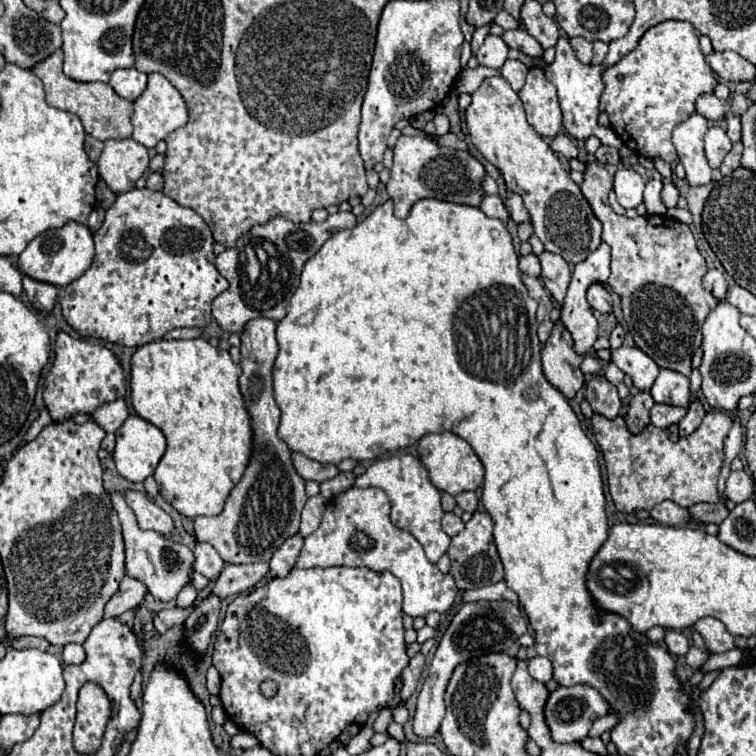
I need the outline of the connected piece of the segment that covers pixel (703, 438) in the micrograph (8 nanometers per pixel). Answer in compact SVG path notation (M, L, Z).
M709 411L697 431L673 443L667 437L667 431L653 425L647 425L639 435L631 435L623 417L605 419L593 415L593 433L603 451L607 485L617 511L635 513L639 509L653 509L667 499L685 509L695 503L719 503L717 479L723 461L723 439L731 429L731 423L727 413Z

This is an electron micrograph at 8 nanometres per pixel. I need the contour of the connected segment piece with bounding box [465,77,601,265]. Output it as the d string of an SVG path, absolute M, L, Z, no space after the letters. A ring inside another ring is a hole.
M487 77L479 85L465 111L465 123L477 151L501 171L507 187L523 197L533 219L535 235L543 241L547 251L559 253L567 263L575 265L599 247L601 223L593 215L579 185L559 163L557 155L527 123L517 93L503 77Z

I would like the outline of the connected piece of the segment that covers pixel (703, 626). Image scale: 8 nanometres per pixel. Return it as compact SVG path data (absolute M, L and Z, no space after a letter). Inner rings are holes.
M703 617L693 625L695 631L701 633L709 653L723 653L735 647L733 635L725 629L725 625L715 617Z

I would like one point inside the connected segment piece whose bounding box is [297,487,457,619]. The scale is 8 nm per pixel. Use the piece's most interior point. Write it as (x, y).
(355, 531)

